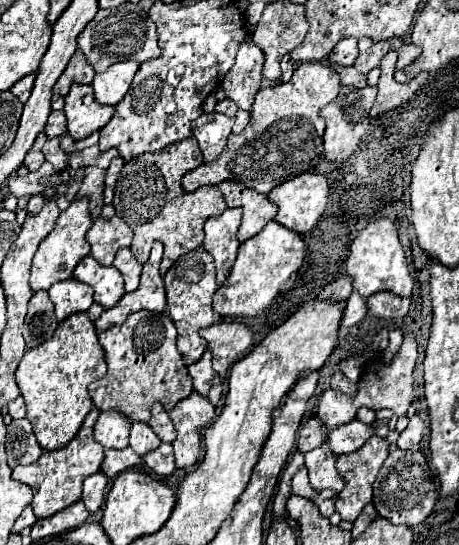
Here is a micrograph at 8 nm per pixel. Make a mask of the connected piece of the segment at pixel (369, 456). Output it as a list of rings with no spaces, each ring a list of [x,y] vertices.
[[[371,436],[359,450],[355,450],[351,454],[337,456],[335,468],[337,468],[339,476],[345,480],[345,486],[335,496],[335,512],[341,514],[341,520],[343,522],[355,522],[357,516],[361,514],[363,506],[371,502],[371,496],[373,496],[373,488],[371,486],[375,482],[375,476],[377,476],[379,468],[385,462],[387,454],[389,454],[389,442],[385,438],[381,438],[381,436]]]

